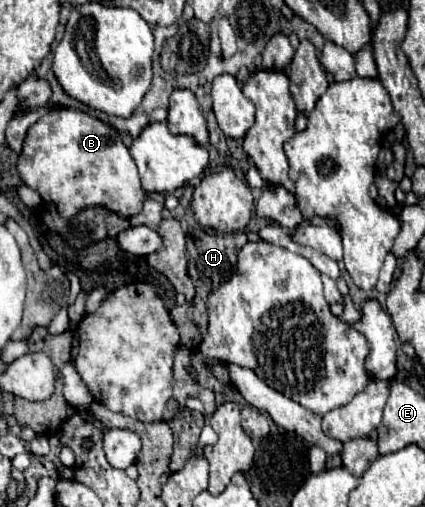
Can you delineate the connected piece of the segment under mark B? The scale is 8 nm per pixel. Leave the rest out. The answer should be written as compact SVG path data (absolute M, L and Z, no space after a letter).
M61 108L49 112L31 126L17 170L23 182L37 190L45 202L53 202L65 218L75 216L89 204L131 218L141 212L145 202L145 190L141 188L137 166L117 130L81 110Z

